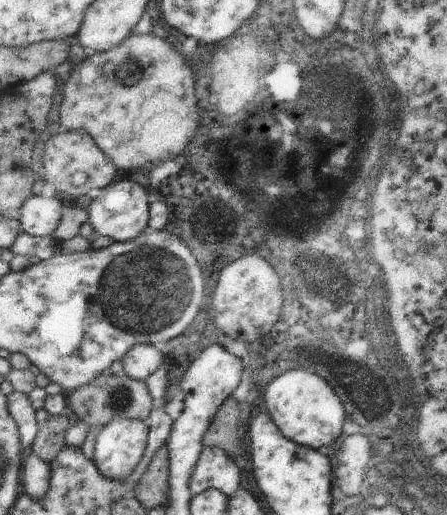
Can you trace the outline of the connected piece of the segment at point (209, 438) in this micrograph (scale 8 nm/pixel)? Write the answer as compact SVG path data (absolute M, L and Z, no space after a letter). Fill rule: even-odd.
M231 395L217 411L211 426L204 434L203 444L205 447L222 448L231 458L239 455L238 447L241 445L239 439L239 401ZM237 454L237 456L235 456Z

